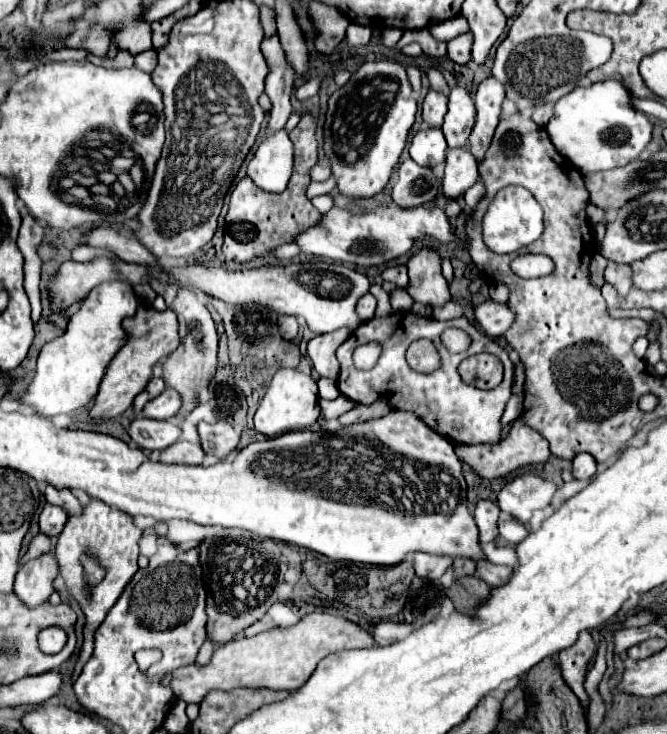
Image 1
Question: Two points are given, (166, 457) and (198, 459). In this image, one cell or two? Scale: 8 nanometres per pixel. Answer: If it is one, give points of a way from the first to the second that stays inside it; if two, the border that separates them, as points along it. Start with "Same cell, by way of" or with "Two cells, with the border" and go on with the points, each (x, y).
Same cell, by way of (184, 449)

